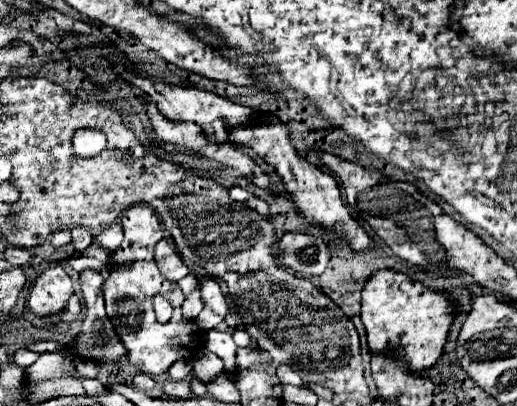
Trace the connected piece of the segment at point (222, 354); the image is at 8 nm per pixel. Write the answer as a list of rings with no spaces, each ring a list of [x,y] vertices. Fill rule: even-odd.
[[[214,329],[208,331],[206,347],[208,347],[208,351],[212,351],[214,355],[218,355],[224,361],[226,371],[232,371],[232,367],[236,365],[236,361],[234,361],[236,343],[234,343],[230,333],[220,333],[220,331],[214,331]]]

